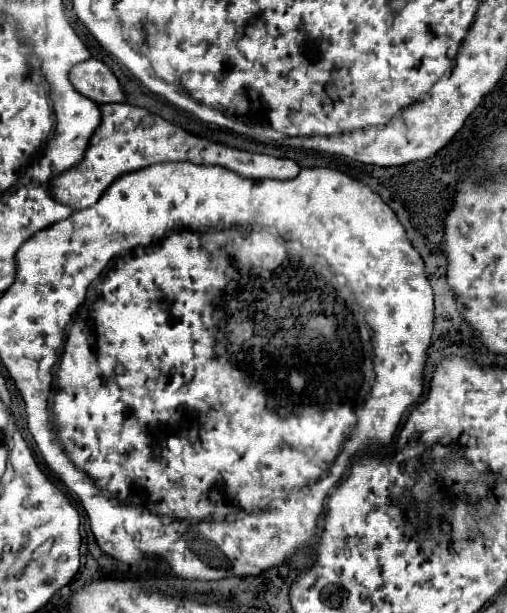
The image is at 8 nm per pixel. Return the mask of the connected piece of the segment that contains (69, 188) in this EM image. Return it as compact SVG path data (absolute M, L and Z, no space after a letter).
M107 103L101 107L101 125L95 129L83 159L73 171L63 171L49 181L51 195L57 203L75 211L85 209L103 195L103 191L121 175L145 169L165 161L191 161L197 165L221 165L247 179L293 179L301 169L291 159L279 159L261 153L249 153L221 143L213 143L187 133L163 117L129 103Z

